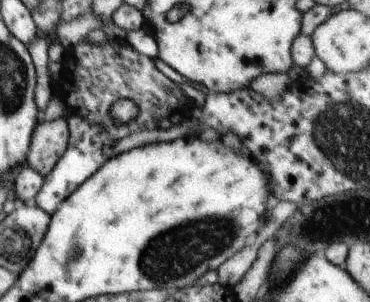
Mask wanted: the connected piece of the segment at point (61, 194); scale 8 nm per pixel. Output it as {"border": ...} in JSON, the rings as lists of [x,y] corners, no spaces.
{"border":[[[71,114],[67,118],[69,126],[68,150],[56,162],[54,170],[44,178],[44,184],[36,195],[34,204],[48,214],[54,214],[64,200],[68,198],[85,180],[88,180],[112,156],[115,142],[102,126],[92,126],[81,116]]]}

